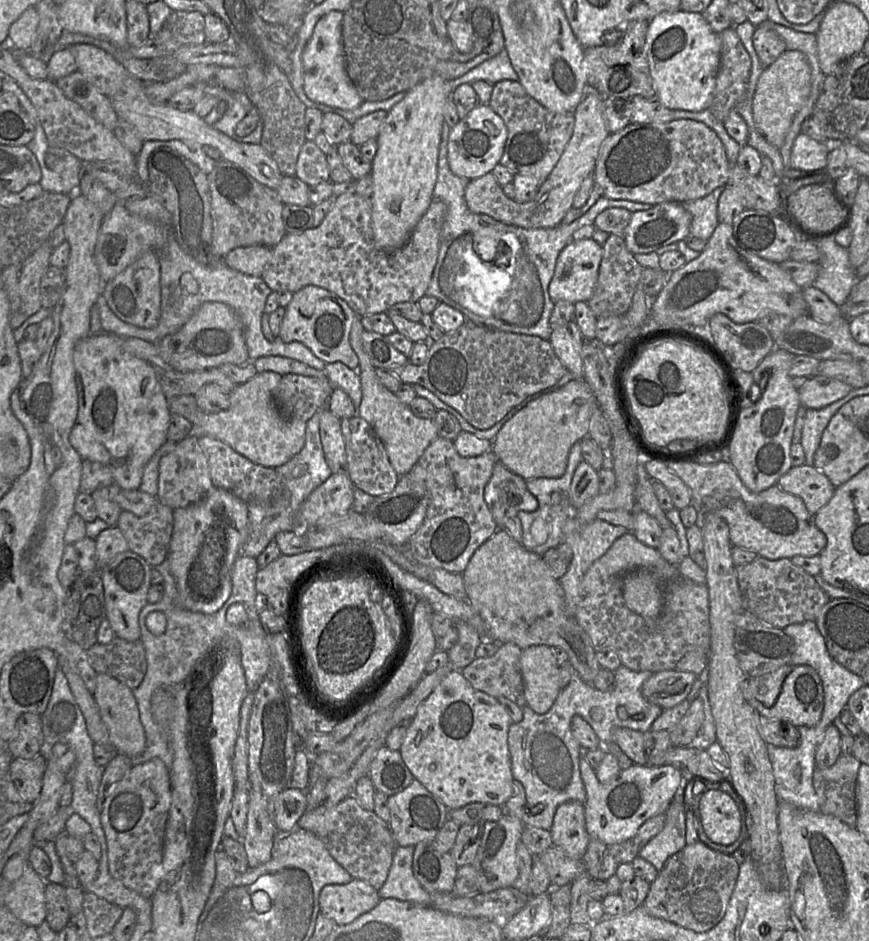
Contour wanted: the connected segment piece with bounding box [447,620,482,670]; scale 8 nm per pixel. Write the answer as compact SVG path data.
M459 620L455 621L455 626L458 638L447 653L453 669L462 670L476 658L476 649L482 641L477 630L470 624Z

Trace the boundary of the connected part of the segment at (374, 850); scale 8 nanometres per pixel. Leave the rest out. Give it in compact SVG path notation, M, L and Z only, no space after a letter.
M353 795L333 807L319 805L318 808L306 811L298 821L297 827L315 834L324 843L333 859L353 879L363 880L377 891L384 885L397 844L389 824L373 811L362 808Z

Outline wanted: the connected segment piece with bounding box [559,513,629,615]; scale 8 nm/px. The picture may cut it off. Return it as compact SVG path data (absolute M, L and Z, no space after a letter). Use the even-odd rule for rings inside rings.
M572 513L567 519L563 526L562 541L571 547L572 559L565 574L559 578L559 583L563 589L566 608L570 614L574 614L578 605L580 584L587 570L607 552L616 539L628 532L623 526L616 526L598 518L588 523L579 523Z

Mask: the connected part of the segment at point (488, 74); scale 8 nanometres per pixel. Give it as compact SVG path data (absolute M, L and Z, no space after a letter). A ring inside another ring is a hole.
M503 49L499 54L482 62L464 75L450 80L450 83L454 90L463 83L472 83L478 80L484 80L488 83L495 84L501 80L518 81L518 79L518 75L511 64L508 52L506 49Z

